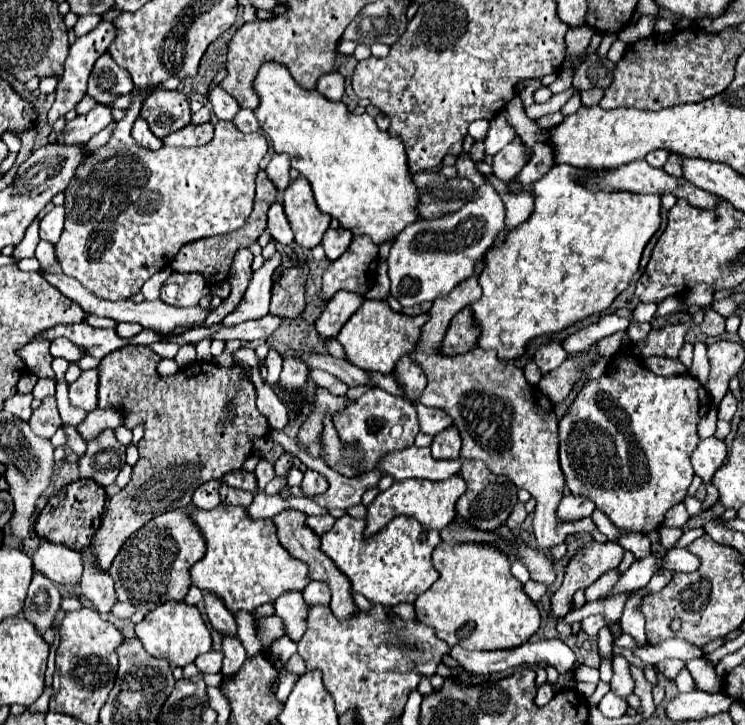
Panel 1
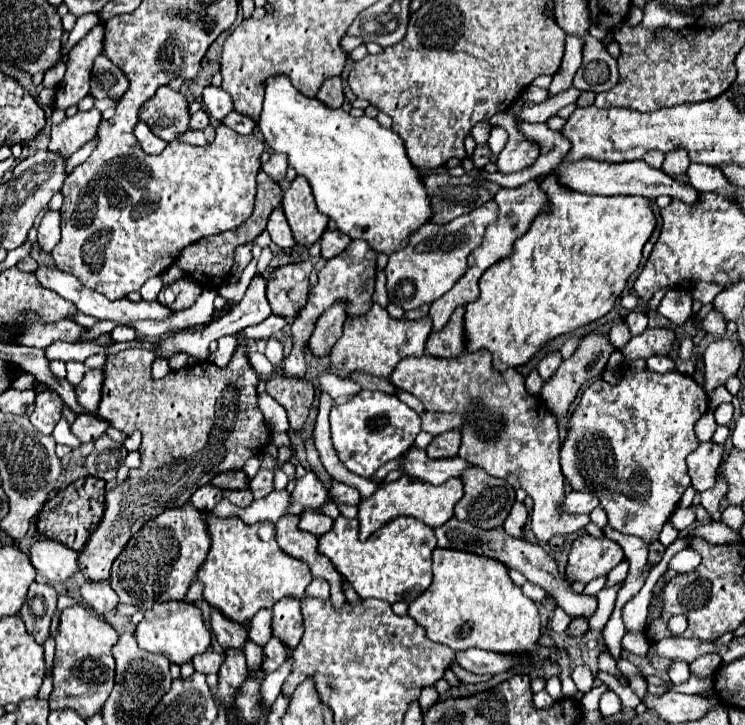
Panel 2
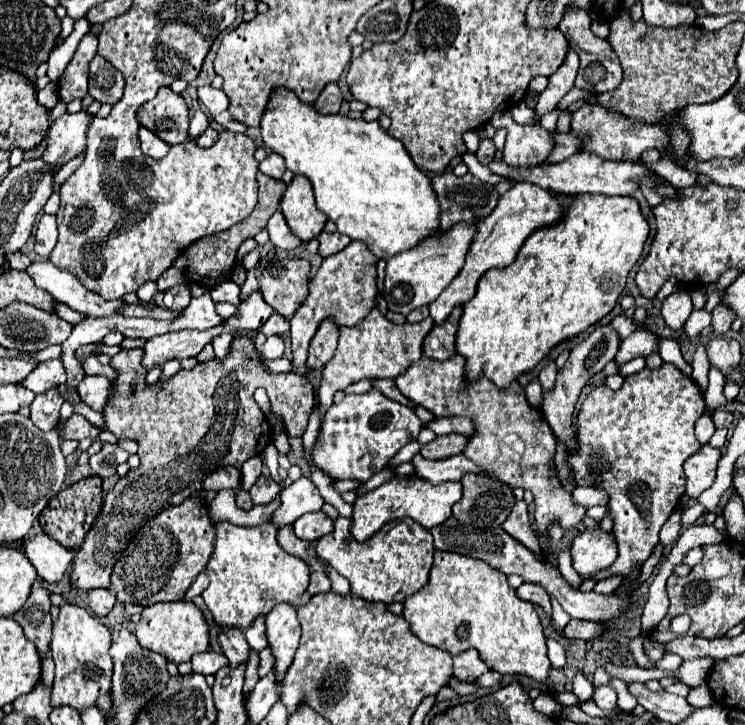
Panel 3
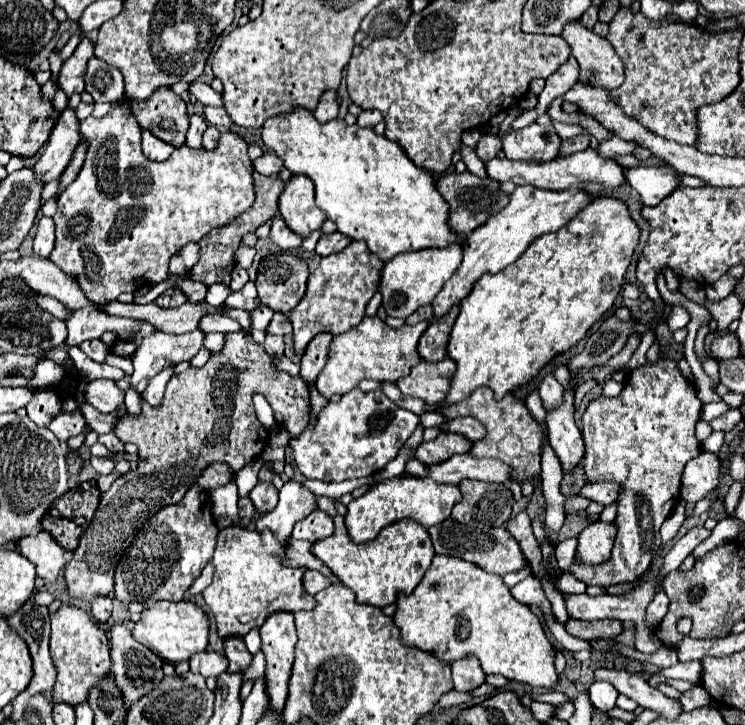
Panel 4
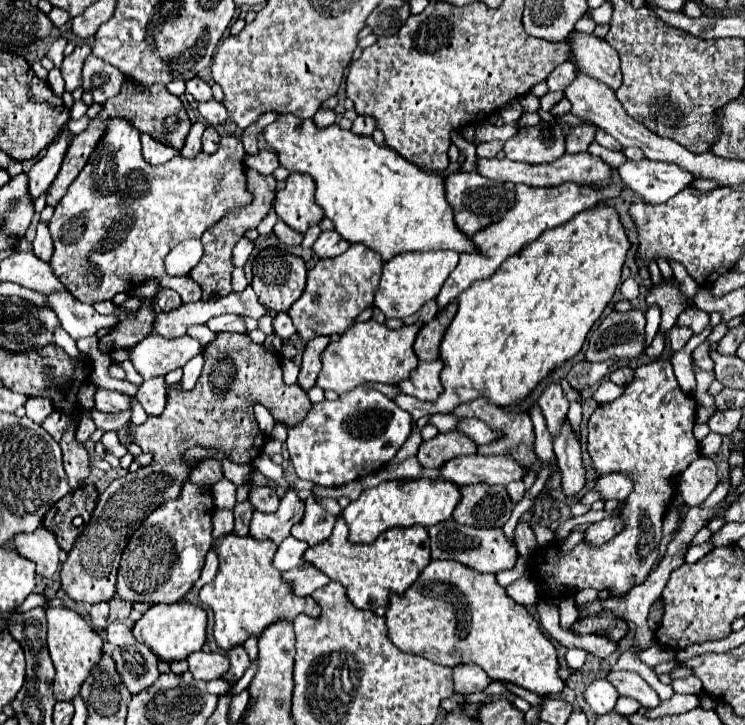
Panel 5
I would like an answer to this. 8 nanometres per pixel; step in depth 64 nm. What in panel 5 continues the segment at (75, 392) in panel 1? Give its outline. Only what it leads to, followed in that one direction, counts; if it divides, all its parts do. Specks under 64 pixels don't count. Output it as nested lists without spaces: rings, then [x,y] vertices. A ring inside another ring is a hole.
[[[96,386],[94,404],[96,404],[96,410],[100,412],[120,412],[120,410],[130,408],[130,400],[126,394],[108,390],[108,388],[100,388],[100,386]]]

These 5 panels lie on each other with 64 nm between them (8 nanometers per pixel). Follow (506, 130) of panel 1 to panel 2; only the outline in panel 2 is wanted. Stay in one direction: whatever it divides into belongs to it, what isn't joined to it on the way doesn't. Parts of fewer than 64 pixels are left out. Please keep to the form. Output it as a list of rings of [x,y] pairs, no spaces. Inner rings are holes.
[[[492,126],[492,132],[490,132],[490,138],[486,144],[490,146],[492,154],[498,154],[502,150],[502,146],[506,144],[506,140],[508,140],[508,132],[502,126]]]

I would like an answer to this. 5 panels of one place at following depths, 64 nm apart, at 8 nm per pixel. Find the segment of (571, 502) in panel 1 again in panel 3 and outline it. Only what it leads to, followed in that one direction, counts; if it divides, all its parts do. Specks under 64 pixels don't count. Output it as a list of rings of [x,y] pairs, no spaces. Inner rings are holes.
[[[576,486],[572,490],[572,502],[576,506],[584,506],[586,510],[592,508],[592,506],[606,506],[608,502],[608,494],[606,492],[600,492],[600,488],[590,488],[590,486]]]

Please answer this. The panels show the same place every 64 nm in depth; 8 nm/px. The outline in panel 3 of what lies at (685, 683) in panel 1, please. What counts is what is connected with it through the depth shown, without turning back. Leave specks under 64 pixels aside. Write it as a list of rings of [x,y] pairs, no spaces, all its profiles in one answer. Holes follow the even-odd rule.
[[[664,654],[662,662],[660,662],[660,670],[666,670],[666,672],[676,672],[678,668],[682,666],[682,658],[676,656],[676,654]]]

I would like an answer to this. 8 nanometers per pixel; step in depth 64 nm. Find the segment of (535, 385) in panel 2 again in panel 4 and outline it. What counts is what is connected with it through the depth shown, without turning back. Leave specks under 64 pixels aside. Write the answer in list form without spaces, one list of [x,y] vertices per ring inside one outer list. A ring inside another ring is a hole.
[[[532,390],[532,392],[528,394],[528,398],[526,398],[526,406],[528,406],[530,414],[532,414],[532,416],[534,416],[538,422],[544,422],[546,410],[544,410],[544,404],[542,404],[542,400],[540,400],[538,390]]]

